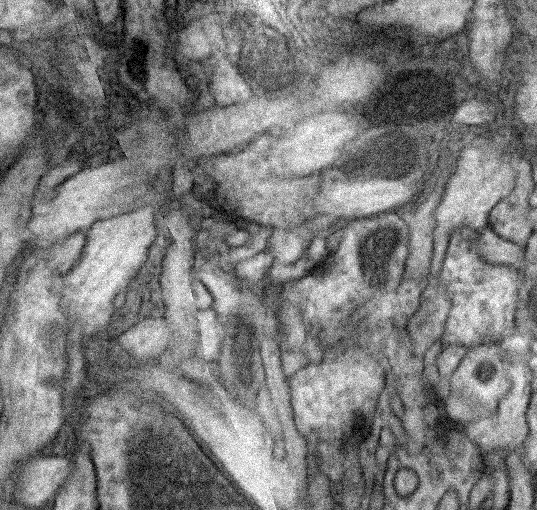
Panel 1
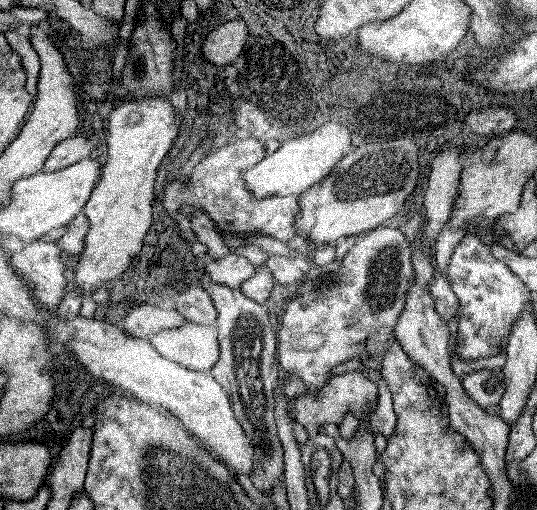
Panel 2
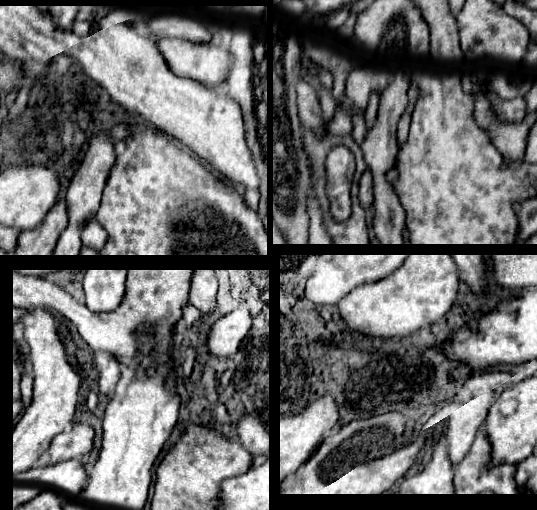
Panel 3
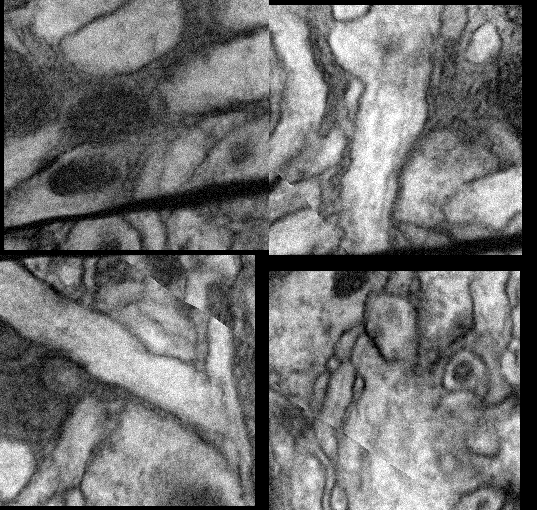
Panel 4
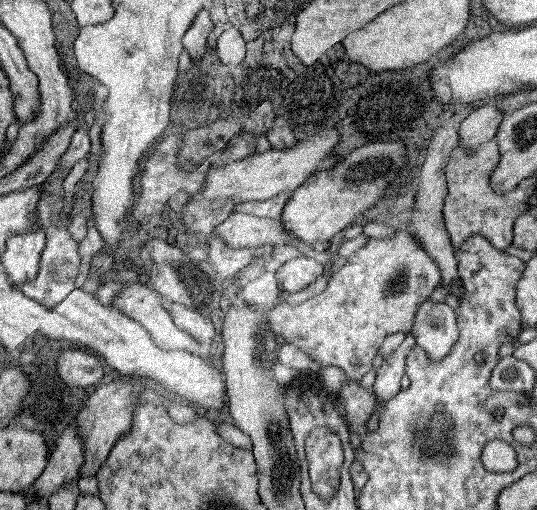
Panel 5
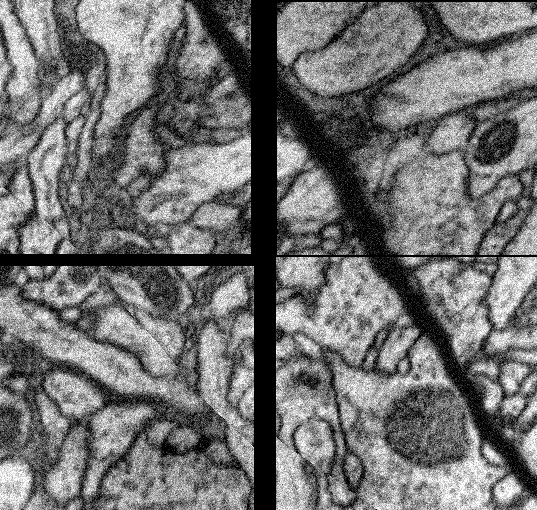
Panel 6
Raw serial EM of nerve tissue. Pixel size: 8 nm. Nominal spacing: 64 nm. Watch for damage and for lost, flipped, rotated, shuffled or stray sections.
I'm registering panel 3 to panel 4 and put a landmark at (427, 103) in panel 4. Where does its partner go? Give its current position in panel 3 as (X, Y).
(179, 393)

